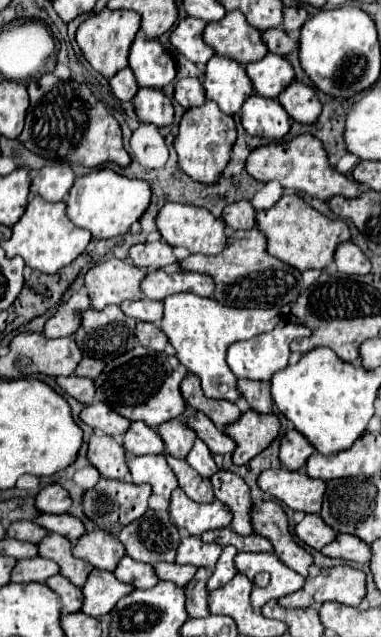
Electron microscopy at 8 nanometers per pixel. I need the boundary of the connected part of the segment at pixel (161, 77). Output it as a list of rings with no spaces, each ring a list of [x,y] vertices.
[[[138,35],[132,43],[130,67],[140,87],[160,89],[176,77],[176,63],[172,55],[158,41],[148,41],[142,35]]]

